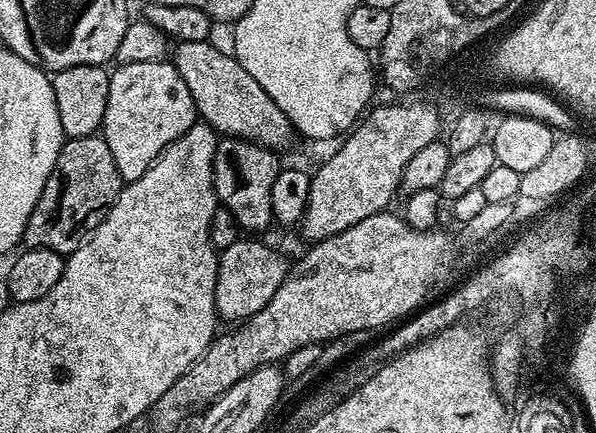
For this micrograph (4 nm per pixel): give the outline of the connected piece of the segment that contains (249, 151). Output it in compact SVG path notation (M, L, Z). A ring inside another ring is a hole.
M222 137L217 144L213 161L213 183L218 203L235 216L237 225L242 231L265 230L269 222L274 221L271 208L271 188L275 188L275 180L283 169L278 151L257 142L248 142L245 138Z

